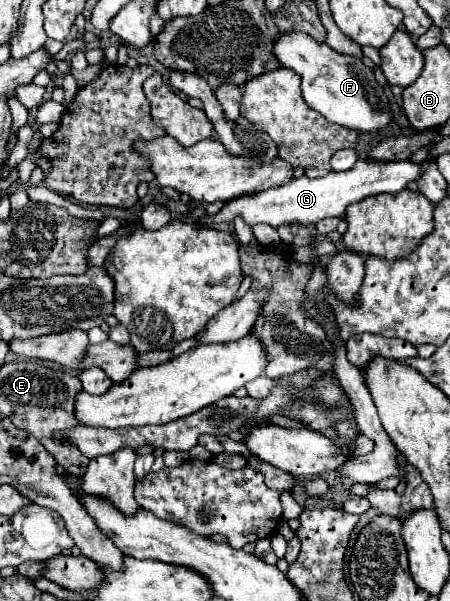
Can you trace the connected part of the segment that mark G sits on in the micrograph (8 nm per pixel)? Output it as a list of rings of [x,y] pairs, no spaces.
[[[359,159],[353,169],[343,173],[329,173],[321,179],[309,179],[307,175],[299,179],[291,179],[289,183],[261,191],[257,195],[243,195],[233,201],[229,201],[215,217],[205,215],[203,225],[213,223],[229,223],[237,215],[243,217],[247,225],[267,223],[271,227],[279,227],[283,223],[299,223],[299,225],[311,225],[325,217],[341,217],[345,213],[345,207],[351,203],[357,203],[369,195],[375,193],[399,193],[405,189],[409,181],[417,181],[417,177],[423,173],[423,167],[419,163],[411,161],[389,161],[389,163],[377,163],[369,159]]]

